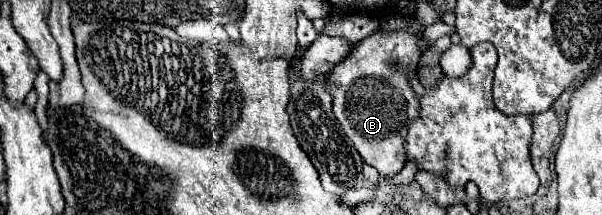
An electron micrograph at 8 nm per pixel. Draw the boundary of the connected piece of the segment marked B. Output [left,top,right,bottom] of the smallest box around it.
[325,20,425,178]

